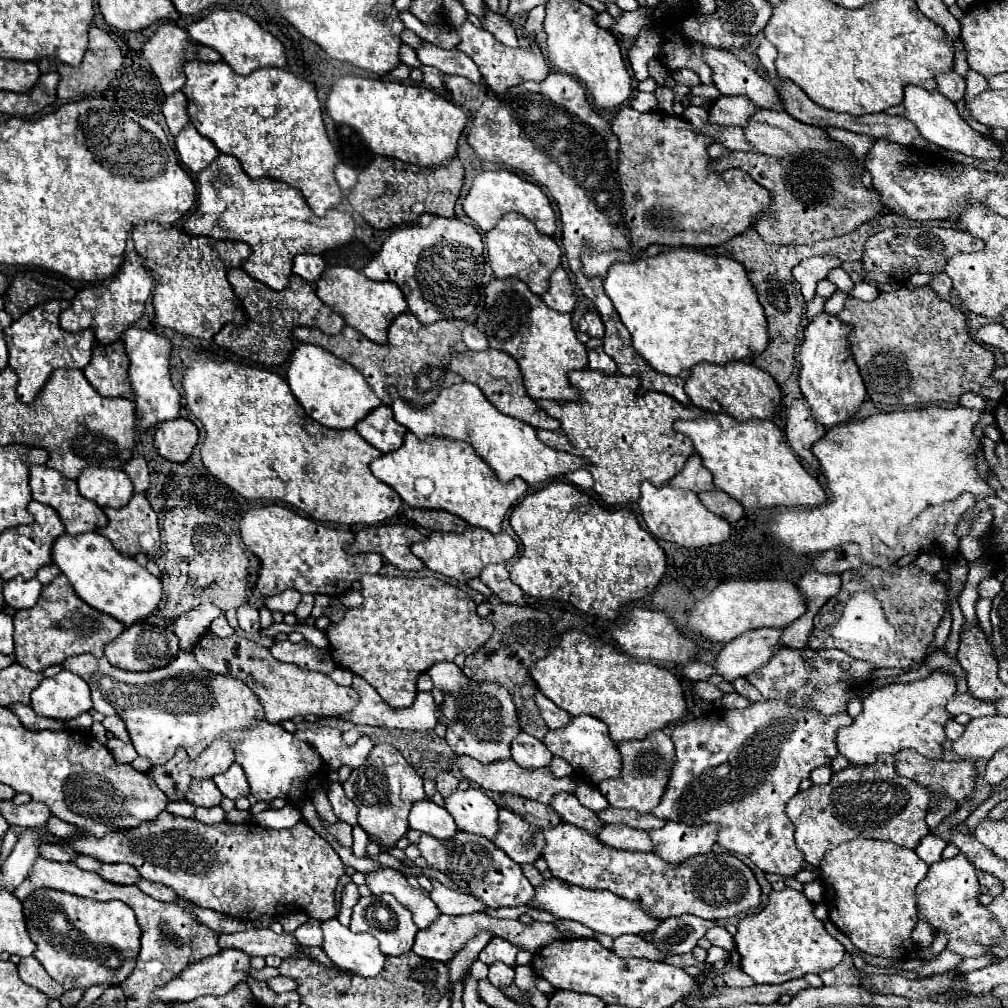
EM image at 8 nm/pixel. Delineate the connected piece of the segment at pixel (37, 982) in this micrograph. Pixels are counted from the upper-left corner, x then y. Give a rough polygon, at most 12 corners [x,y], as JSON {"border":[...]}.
{"border":[[34,956],[18,964],[22,982],[48,998],[60,998],[62,986]]}

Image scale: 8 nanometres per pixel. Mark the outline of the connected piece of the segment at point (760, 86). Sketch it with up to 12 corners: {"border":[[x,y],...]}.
{"border":[[704,46],[714,86],[782,110],[776,88],[734,52]]}

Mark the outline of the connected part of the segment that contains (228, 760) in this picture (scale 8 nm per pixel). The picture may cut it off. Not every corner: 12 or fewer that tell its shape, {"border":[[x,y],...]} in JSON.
{"border":[[220,738],[196,760],[176,754],[148,774],[168,800],[184,800],[196,780],[214,778],[234,762]]}

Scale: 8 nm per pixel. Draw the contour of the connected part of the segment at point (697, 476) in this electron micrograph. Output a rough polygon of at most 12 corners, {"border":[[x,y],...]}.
{"border":[[700,456],[688,458],[670,486],[692,492],[714,490],[712,474]]}

